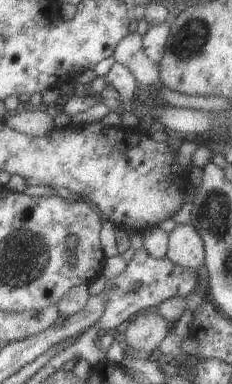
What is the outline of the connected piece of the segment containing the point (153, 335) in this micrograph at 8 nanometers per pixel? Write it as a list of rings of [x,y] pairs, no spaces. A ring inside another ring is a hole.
[[[149,311],[130,321],[121,340],[136,354],[153,357],[168,331],[170,324],[165,317],[159,311]]]

